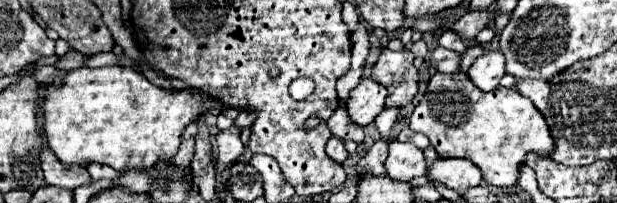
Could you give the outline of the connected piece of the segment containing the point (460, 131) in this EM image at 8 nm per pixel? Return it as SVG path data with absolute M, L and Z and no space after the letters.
M463 72L431 76L423 100L409 118L409 128L425 134L439 158L471 160L483 172L485 182L493 186L513 186L527 152L549 156L555 148L547 122L525 96L503 86L491 92L477 90Z

